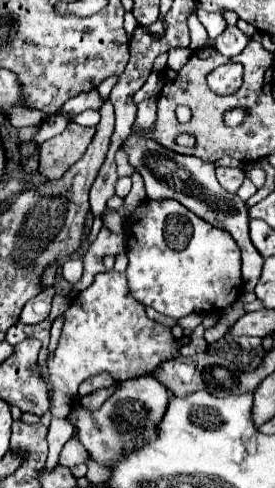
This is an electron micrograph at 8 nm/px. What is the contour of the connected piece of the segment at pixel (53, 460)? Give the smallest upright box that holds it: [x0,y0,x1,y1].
[45,419,73,471]

